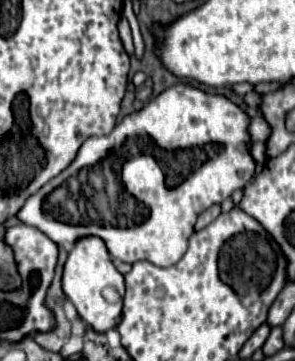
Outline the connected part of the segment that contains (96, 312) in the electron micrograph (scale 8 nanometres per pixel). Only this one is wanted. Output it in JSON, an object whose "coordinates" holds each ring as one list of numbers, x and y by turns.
{"coordinates":[[83,236,83,238,75,240,73,248,67,256,67,262,63,266,63,292,69,296,69,300,77,308,79,316,93,330,99,330,99,332,107,332,109,328,117,326,117,322,121,318,121,306,123,306,121,298,117,302,107,302,103,296,105,288,115,288,119,296,125,294,123,274,113,266,105,242,97,236]]}

